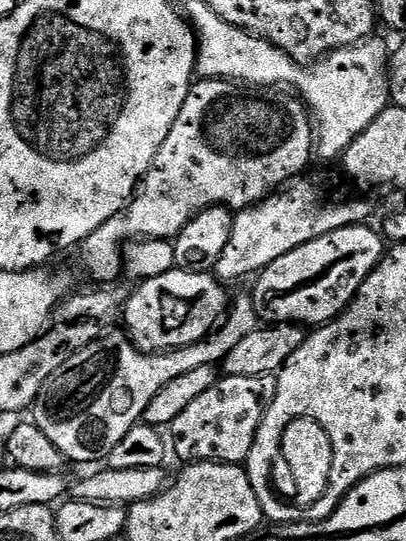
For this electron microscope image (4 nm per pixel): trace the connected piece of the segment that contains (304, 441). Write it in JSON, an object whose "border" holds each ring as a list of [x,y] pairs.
{"border":[[[296,422],[290,426],[284,438],[284,452],[276,454],[276,460],[270,460],[268,466],[268,490],[274,500],[284,500],[294,508],[306,508],[312,504],[312,520],[316,520],[316,502],[322,512],[322,502],[328,502],[328,498],[322,498],[326,490],[330,488],[332,470],[334,470],[334,440],[330,436],[330,430],[324,426],[316,426],[310,422]]]}

